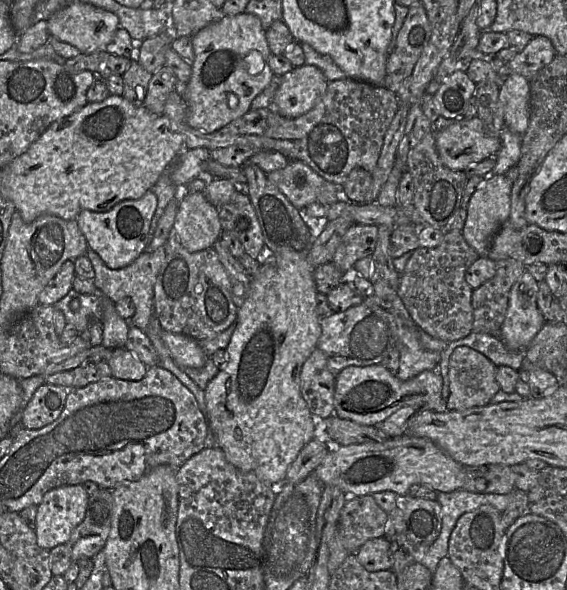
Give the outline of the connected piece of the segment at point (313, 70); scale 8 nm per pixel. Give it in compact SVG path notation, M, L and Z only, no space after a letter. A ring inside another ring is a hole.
M314 65L293 68L280 78L271 107L285 118L296 118L310 111L323 98L329 81Z

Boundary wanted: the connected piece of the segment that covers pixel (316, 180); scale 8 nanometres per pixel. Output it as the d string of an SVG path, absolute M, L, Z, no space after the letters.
M289 161L285 168L268 173L267 178L298 210L302 210L312 203L330 206L343 199L338 186L325 180L302 161Z

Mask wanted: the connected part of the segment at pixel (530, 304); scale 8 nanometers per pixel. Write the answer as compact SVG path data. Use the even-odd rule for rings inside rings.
M526 270L512 286L500 338L512 351L525 351L546 323L537 306L539 282Z

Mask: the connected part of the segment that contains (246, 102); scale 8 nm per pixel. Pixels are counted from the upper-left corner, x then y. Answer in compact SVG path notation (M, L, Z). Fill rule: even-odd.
M250 13L220 16L190 37L194 59L185 93L187 124L213 133L246 114L253 99L272 81L271 51L260 19Z

